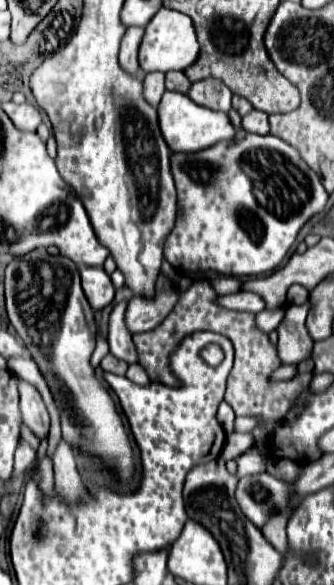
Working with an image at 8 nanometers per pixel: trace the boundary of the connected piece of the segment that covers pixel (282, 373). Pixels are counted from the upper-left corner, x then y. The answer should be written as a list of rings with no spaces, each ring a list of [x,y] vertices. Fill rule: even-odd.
[[[282,365],[271,376],[271,380],[288,380],[297,374],[297,365]]]

